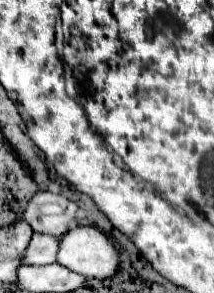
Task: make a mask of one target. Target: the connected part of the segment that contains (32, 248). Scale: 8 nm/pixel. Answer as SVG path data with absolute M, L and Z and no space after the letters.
M35 232L25 252L25 264L55 264L57 250L59 250L59 240L55 236Z

